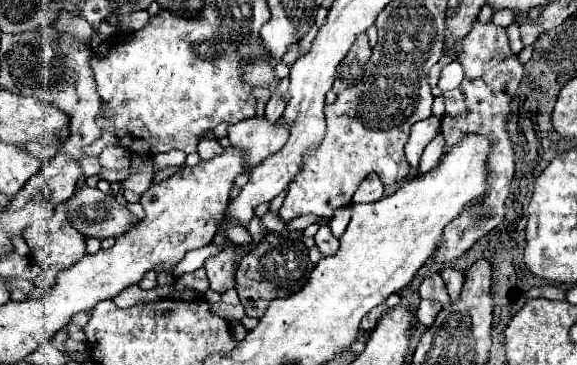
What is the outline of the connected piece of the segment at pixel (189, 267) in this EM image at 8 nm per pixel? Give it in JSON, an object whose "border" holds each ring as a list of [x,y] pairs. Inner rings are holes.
{"border":[[[206,245],[206,247],[189,251],[183,259],[167,271],[167,273],[172,276],[181,276],[185,273],[195,271],[203,266],[204,261],[206,261],[208,257],[212,257],[212,255],[216,255],[216,253],[218,253],[218,247],[216,247],[216,245]]]}

